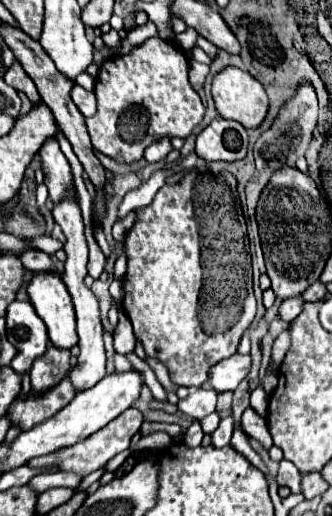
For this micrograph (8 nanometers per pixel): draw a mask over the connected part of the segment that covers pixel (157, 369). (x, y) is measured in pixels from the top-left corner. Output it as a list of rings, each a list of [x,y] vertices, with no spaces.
[[[147,356],[145,358],[147,360],[147,364],[151,366],[151,370],[155,372],[155,376],[157,376],[157,380],[163,384],[163,388],[167,390],[167,392],[171,392],[171,390],[175,390],[177,386],[175,384],[171,384],[171,380],[169,380],[169,374],[167,374],[167,368],[157,360],[157,358],[151,358],[151,356]]]

